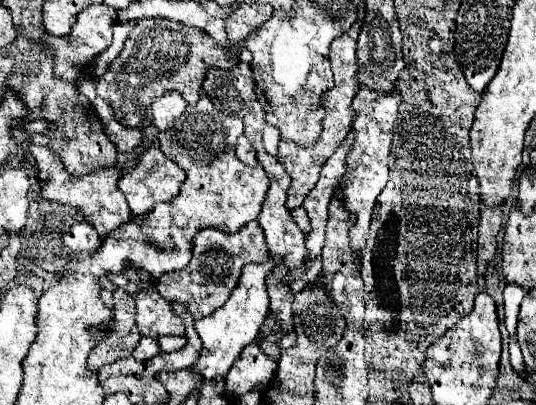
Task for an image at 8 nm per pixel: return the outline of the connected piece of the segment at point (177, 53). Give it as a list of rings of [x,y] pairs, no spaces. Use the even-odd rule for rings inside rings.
[[[142,19],[132,29],[122,53],[114,59],[112,67],[104,77],[98,79],[96,93],[102,99],[108,99],[108,103],[122,113],[146,107],[146,113],[150,115],[152,101],[170,91],[178,91],[188,103],[196,103],[202,79],[212,65],[230,69],[236,65],[236,59],[226,57],[222,47],[212,37],[202,35],[200,29],[168,19]]]

